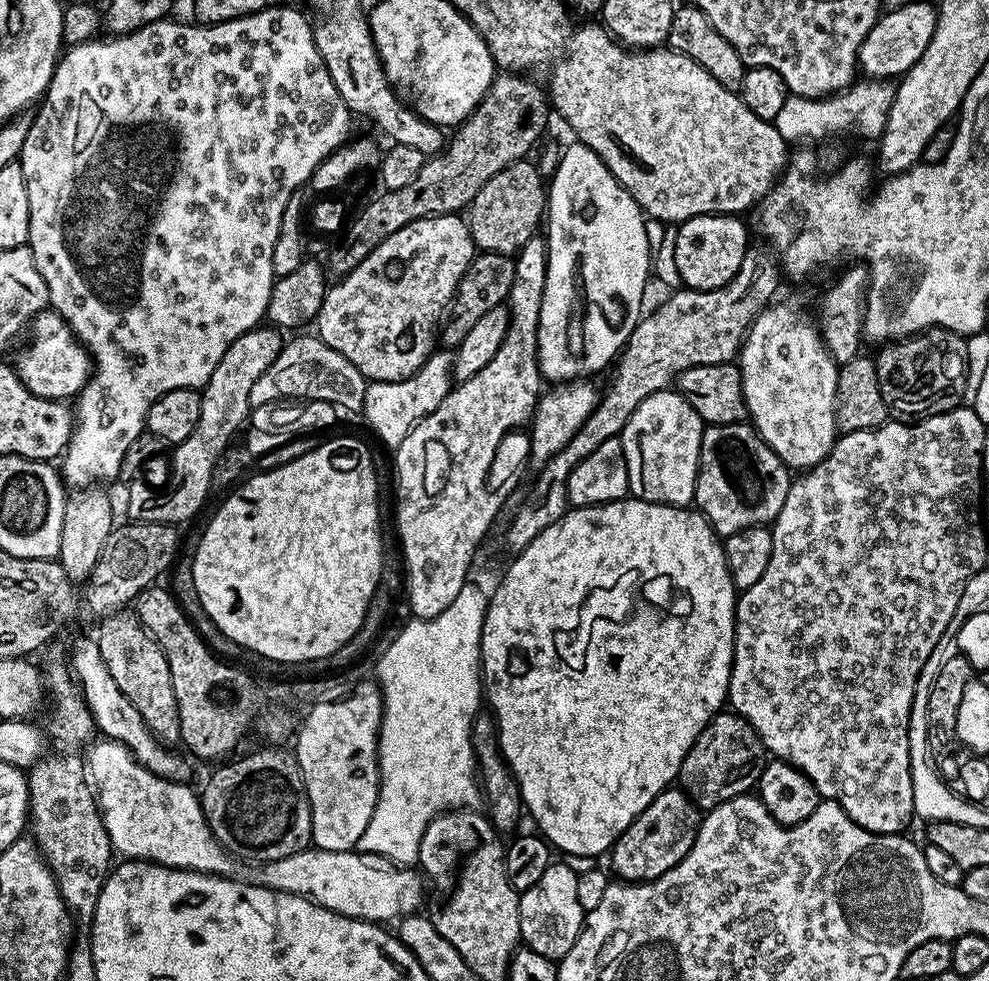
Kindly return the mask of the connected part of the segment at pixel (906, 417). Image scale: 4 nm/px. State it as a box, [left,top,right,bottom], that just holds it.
[875,328,968,422]

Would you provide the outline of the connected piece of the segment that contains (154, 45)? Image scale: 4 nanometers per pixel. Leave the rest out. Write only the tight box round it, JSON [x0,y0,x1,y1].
[18,6,354,490]

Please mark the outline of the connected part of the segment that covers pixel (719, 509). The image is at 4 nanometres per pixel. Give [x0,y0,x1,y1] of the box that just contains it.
[695,422,790,538]

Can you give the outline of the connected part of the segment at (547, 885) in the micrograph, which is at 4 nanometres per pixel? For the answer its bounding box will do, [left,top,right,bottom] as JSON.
[519,860,586,962]

